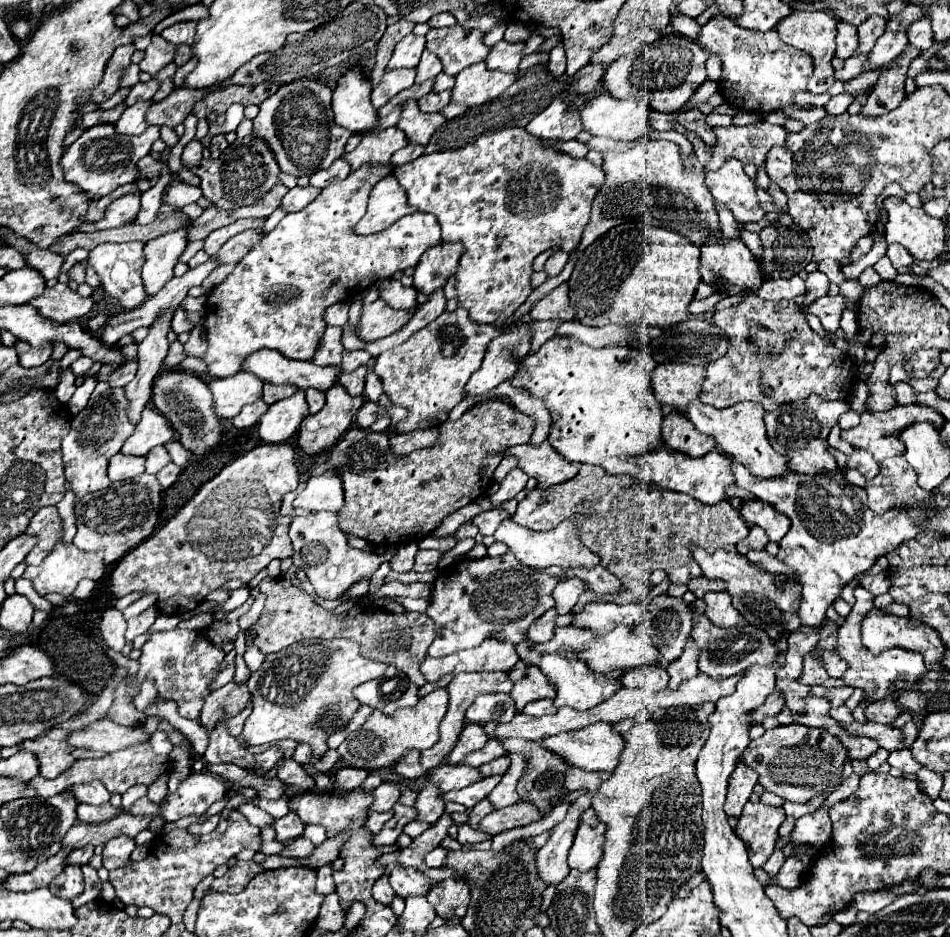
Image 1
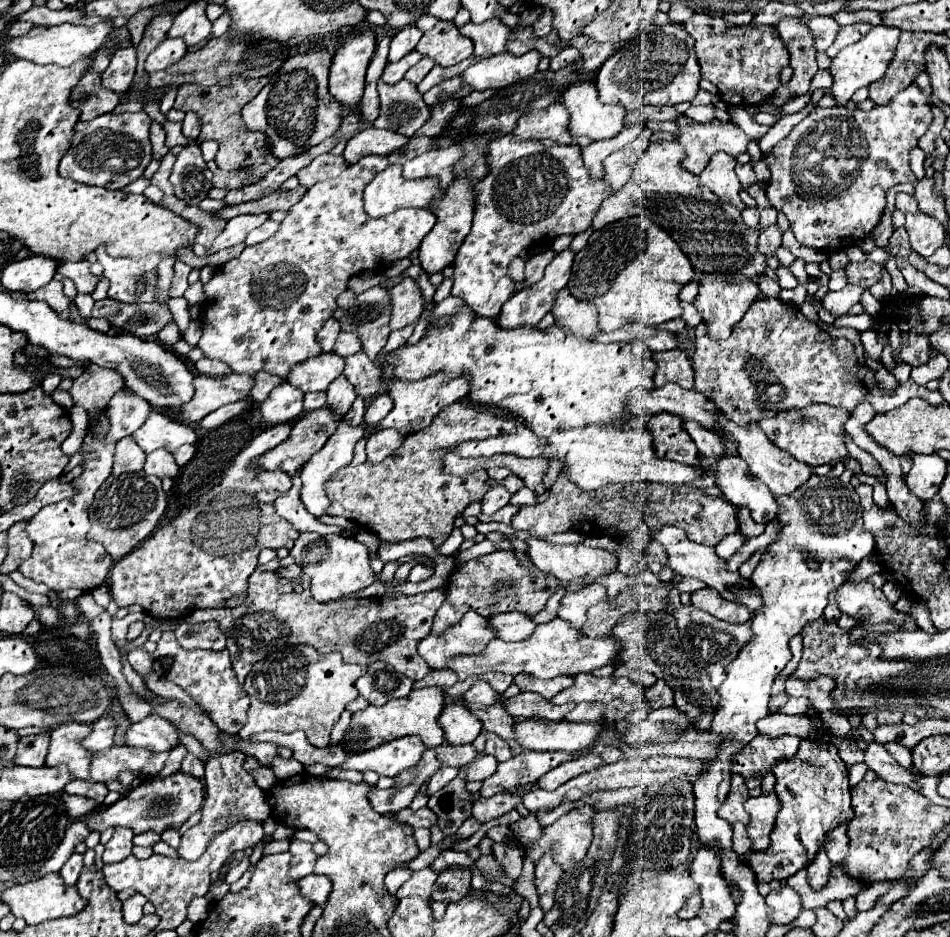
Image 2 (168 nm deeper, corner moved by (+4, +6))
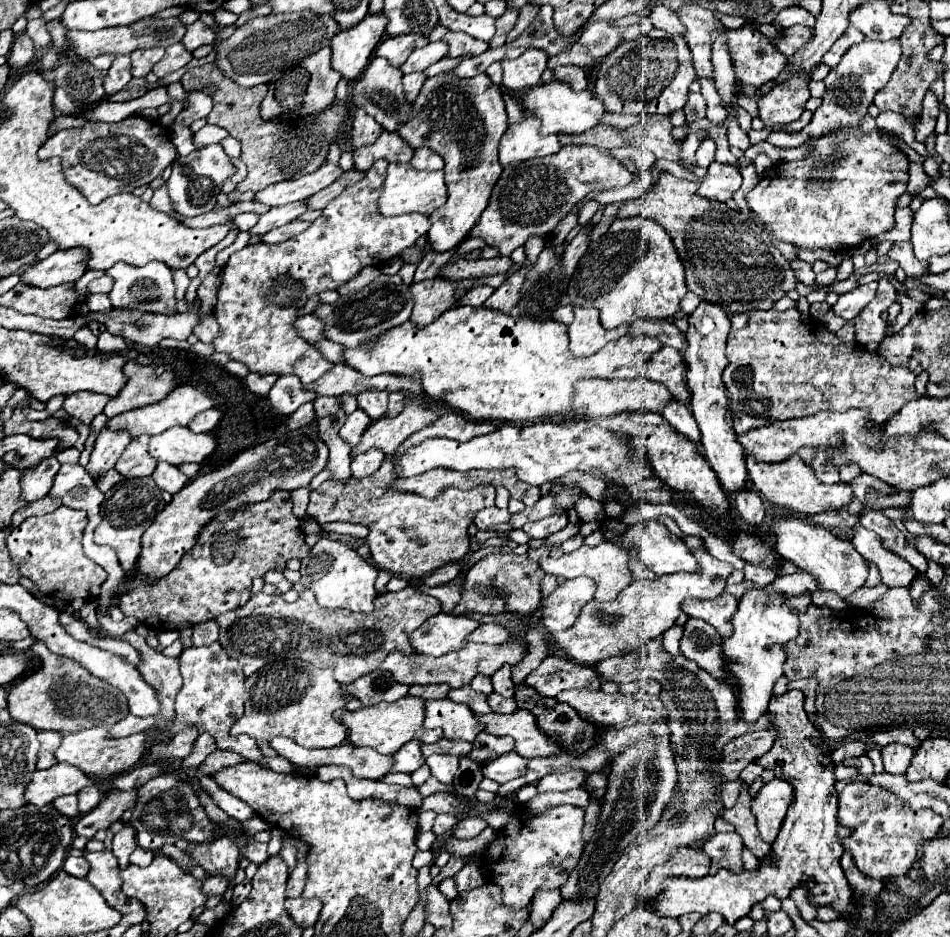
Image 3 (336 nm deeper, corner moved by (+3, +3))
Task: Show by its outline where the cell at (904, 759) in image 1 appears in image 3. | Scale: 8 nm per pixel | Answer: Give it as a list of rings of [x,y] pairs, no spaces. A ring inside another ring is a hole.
[[[891,743],[891,745],[881,749],[881,755],[883,755],[885,771],[891,773],[891,775],[899,775],[899,773],[907,771],[907,767],[911,763],[911,757],[913,757],[913,749],[907,747],[907,745]]]

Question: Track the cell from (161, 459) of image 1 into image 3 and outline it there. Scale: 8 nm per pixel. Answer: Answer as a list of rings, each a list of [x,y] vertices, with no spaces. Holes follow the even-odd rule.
[[[157,463],[155,473],[153,473],[153,481],[157,483],[159,489],[169,491],[169,493],[177,493],[189,479],[175,467],[169,463]]]

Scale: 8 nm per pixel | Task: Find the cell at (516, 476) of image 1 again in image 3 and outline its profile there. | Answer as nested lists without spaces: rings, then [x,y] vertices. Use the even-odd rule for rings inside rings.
[[[487,507],[487,509],[481,509],[475,517],[475,525],[477,529],[485,531],[489,525],[497,525],[497,523],[507,523],[511,517],[509,509],[499,509],[499,507]]]

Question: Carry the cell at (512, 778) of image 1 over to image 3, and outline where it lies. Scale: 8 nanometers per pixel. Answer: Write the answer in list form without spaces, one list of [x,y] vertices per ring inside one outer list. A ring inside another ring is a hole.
[[[467,815],[457,823],[457,827],[453,829],[453,835],[457,839],[471,839],[471,837],[479,835],[485,827],[489,827],[489,825],[479,815]]]

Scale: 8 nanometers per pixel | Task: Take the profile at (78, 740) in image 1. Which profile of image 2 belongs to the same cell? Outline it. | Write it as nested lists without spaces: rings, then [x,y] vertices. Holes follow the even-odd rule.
[[[148,716],[128,726],[126,744],[136,748],[150,748],[150,752],[168,752],[176,748],[180,740],[176,728],[168,720],[160,716]]]

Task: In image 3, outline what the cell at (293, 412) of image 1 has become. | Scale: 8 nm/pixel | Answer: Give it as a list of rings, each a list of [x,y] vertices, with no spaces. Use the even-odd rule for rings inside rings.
[[[293,375],[279,377],[275,387],[269,391],[269,403],[275,415],[289,417],[293,411],[297,411],[303,403],[313,401],[315,393],[313,391],[303,391],[301,381],[295,379]]]

